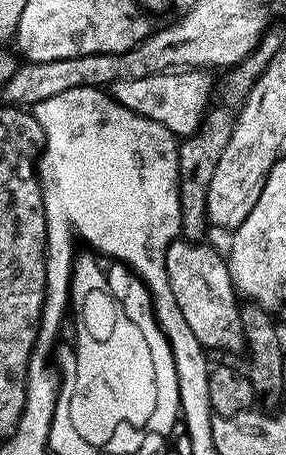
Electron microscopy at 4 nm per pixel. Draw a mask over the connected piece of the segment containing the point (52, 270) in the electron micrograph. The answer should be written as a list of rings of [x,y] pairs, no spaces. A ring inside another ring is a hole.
[[[76,87],[67,89],[67,93],[55,93],[55,97],[39,101],[31,113],[39,121],[45,134],[45,150],[41,152],[39,160],[39,182],[45,210],[45,300],[41,310],[41,324],[37,327],[35,354],[29,359],[30,376],[45,375],[45,355],[49,355],[53,331],[57,331],[57,322],[65,308],[65,275],[69,275],[67,220],[73,219],[73,223],[77,223],[77,227],[81,227],[81,231],[85,231],[85,235],[89,235],[89,239],[97,243],[97,247],[105,247],[105,251],[113,251],[113,255],[125,255],[125,259],[133,259],[133,263],[137,263],[137,267],[145,271],[145,276],[150,281],[157,281],[157,288],[161,295],[166,297],[165,307],[171,314],[174,334],[178,336],[175,349],[182,382],[187,388],[195,385],[208,386],[211,363],[205,360],[206,348],[202,347],[195,333],[191,333],[183,313],[179,313],[179,305],[175,301],[175,293],[171,293],[165,268],[167,249],[179,235],[178,136],[159,121],[136,115],[131,109],[117,103],[100,87]]]

